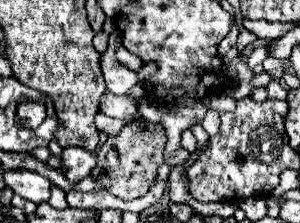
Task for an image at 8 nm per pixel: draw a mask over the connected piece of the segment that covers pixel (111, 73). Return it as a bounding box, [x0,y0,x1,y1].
[101,29,139,95]

